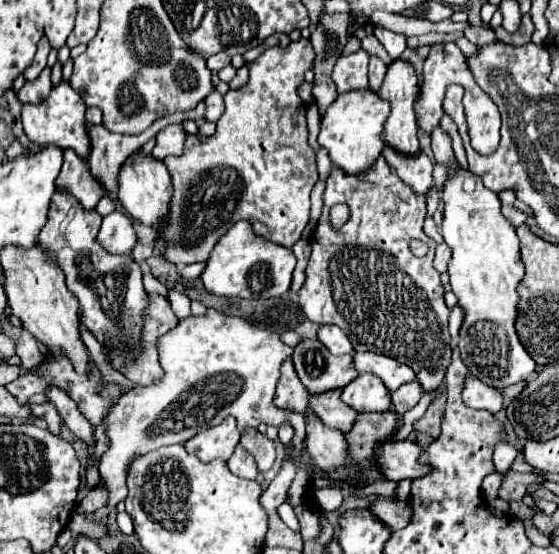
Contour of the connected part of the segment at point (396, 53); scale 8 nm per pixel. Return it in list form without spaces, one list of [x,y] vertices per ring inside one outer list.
[[[380,26],[374,29],[374,35],[382,43],[392,60],[396,60],[407,47],[407,37],[397,34]]]

